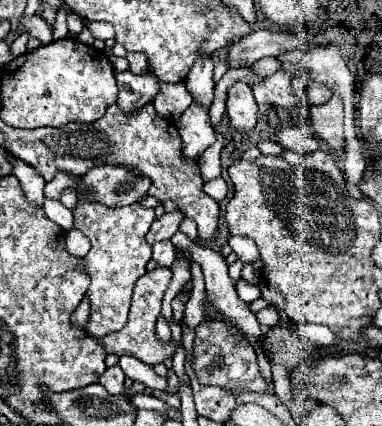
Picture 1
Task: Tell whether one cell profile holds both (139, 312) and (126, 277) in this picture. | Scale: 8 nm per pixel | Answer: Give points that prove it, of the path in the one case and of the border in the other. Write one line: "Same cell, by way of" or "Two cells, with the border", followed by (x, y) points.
Two cells, with the border (96, 338), (119, 331), (124, 327), (128, 320), (136, 281), (147, 272)

